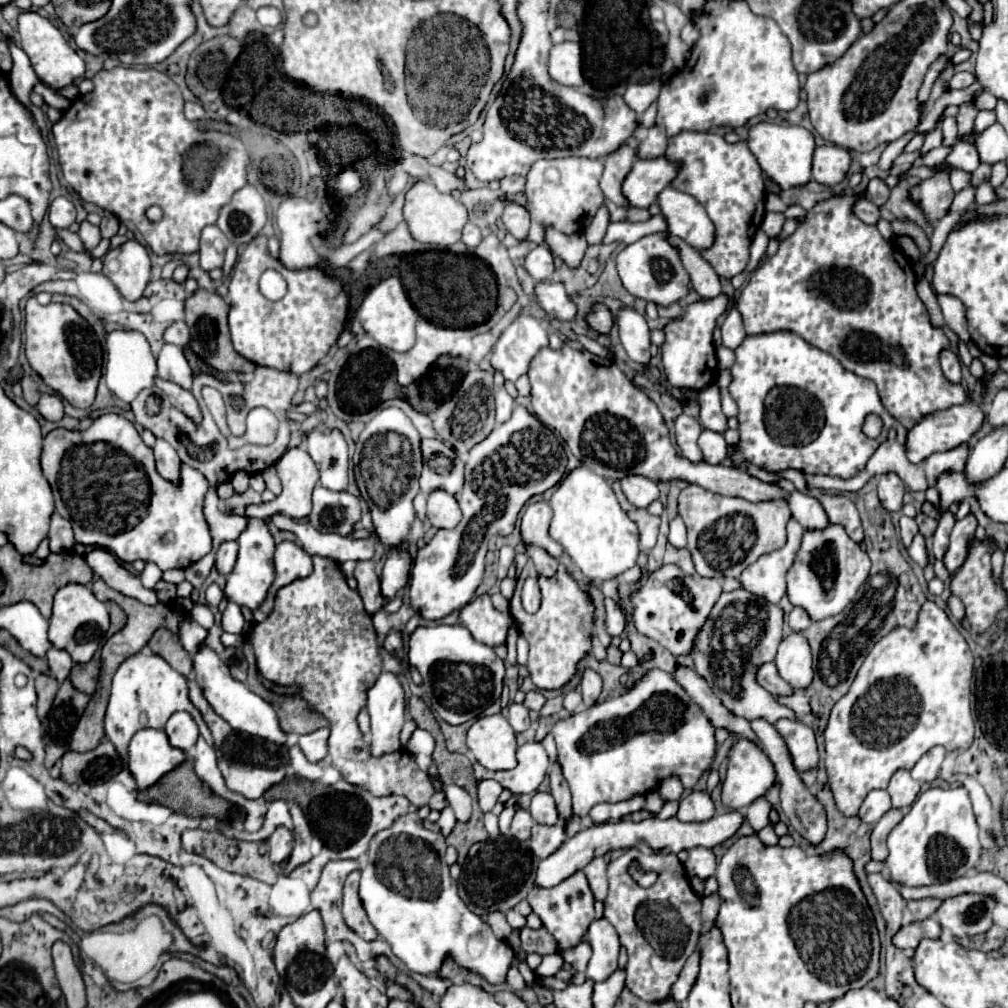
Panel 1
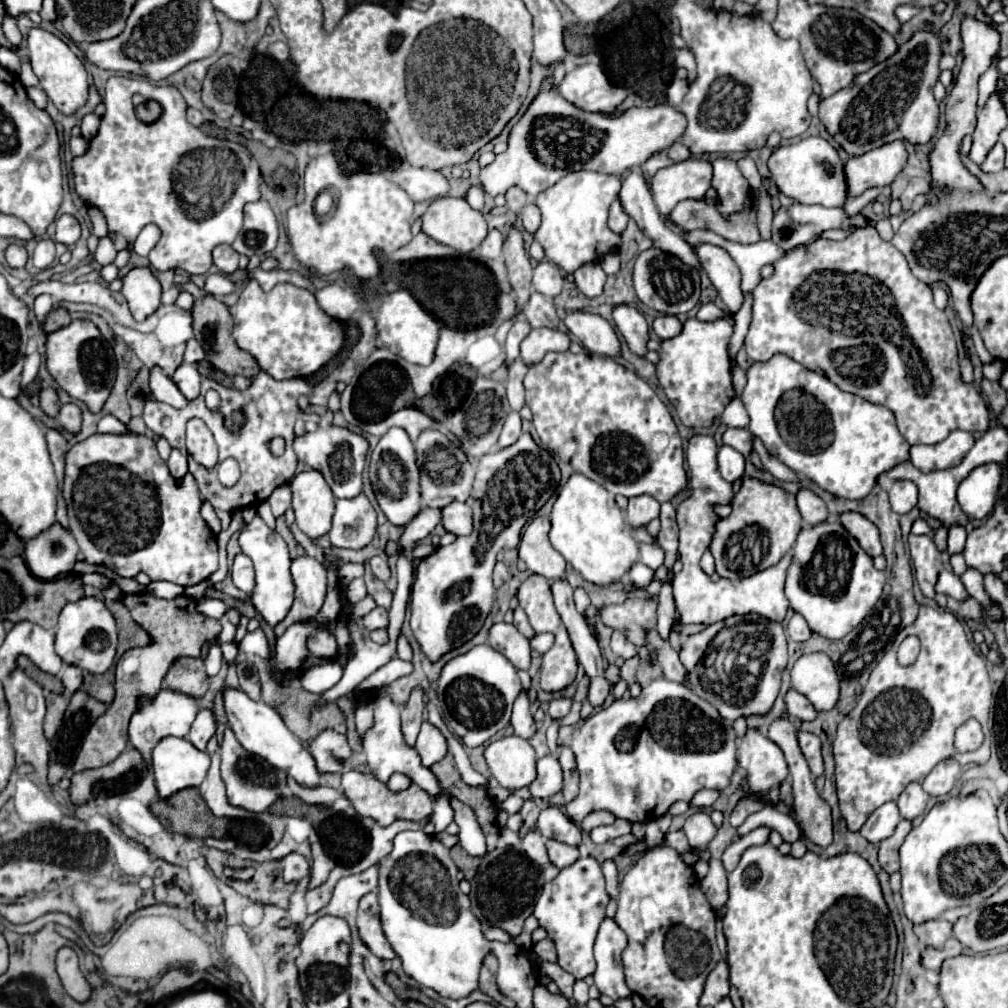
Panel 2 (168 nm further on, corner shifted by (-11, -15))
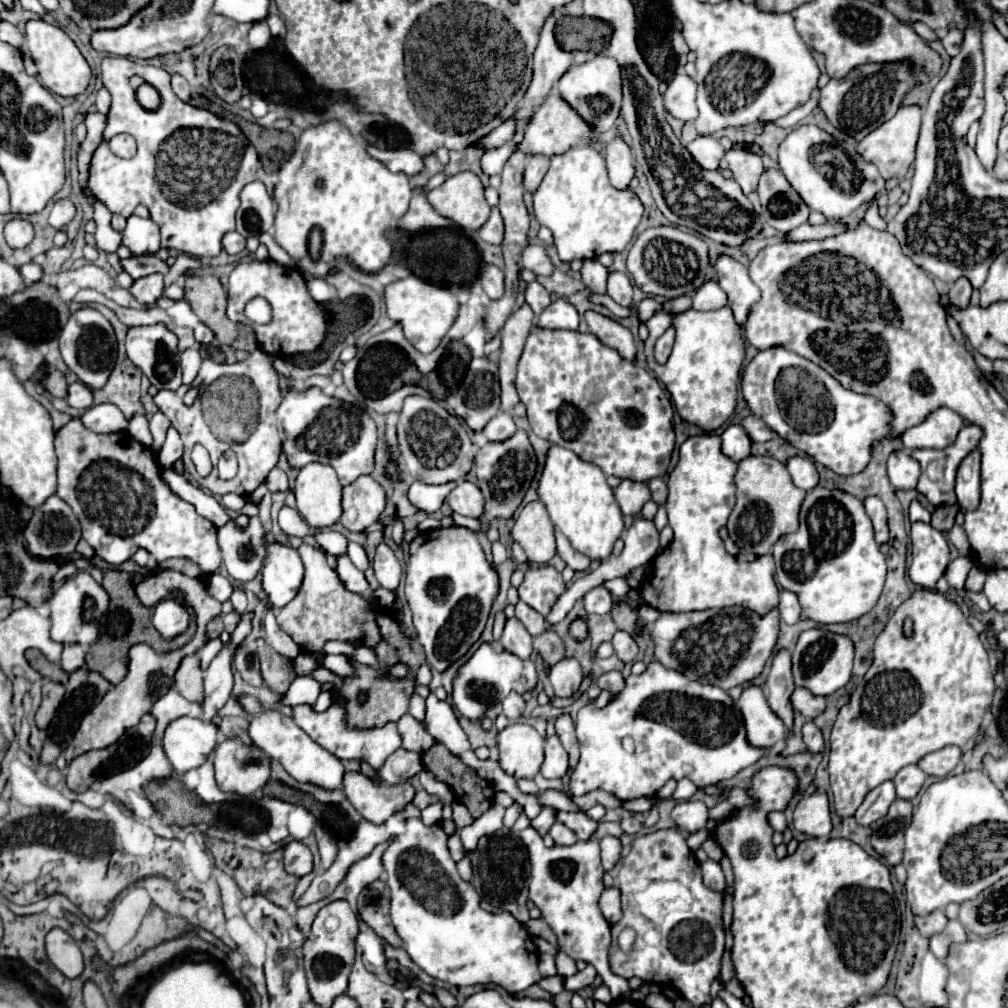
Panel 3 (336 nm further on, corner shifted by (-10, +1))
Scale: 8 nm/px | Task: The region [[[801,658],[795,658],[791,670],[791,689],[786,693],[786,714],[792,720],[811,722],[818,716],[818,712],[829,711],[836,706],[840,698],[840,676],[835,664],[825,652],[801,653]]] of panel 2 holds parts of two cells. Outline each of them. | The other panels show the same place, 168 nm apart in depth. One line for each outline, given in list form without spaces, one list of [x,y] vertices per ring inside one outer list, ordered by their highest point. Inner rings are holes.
[[[825,652],[801,653],[791,670],[791,689],[803,694],[818,712],[829,711],[840,698],[840,676]]]
[[[789,689],[784,699],[788,718],[801,722],[811,722],[817,718],[818,710],[815,710],[813,704],[803,694]]]

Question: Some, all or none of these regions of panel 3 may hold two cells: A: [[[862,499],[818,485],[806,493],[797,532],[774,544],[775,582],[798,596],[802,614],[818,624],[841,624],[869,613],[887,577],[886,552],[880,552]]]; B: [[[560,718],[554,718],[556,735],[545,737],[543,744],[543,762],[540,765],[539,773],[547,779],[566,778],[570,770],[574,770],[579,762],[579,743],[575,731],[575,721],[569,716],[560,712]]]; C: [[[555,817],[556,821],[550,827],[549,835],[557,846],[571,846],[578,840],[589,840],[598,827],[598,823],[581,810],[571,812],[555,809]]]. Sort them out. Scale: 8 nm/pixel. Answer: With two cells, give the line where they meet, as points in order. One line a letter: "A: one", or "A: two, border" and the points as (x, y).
A: one
B: two, border (556, 734), (561, 746), (568, 755), (568, 767), (570, 769)
C: two, border (556, 821), (563, 823), (578, 839)

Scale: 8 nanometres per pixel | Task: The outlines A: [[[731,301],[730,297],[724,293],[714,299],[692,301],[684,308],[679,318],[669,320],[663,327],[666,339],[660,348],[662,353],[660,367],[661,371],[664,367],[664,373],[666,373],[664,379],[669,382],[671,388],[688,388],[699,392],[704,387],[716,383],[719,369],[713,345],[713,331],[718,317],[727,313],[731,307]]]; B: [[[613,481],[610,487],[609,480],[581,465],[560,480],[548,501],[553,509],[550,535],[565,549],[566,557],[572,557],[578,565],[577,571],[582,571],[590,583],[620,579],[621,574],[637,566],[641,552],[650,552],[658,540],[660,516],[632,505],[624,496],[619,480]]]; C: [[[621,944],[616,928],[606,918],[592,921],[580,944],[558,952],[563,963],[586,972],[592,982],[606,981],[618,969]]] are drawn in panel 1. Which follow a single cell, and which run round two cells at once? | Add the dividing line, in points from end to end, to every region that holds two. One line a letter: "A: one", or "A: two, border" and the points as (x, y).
A: one
B: two, border (612, 487), (619, 506), (637, 526), (639, 543), (642, 550)
C: two, border (586, 937), (592, 951), (585, 970)

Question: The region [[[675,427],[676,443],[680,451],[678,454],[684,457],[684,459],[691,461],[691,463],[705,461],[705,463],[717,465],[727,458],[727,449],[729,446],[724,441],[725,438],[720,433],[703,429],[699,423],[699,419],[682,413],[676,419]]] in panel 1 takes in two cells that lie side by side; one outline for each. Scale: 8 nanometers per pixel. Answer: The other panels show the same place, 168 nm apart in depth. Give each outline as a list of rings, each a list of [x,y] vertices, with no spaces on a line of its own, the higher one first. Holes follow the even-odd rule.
[[[682,413],[676,419],[675,423],[676,443],[679,448],[679,456],[691,461],[691,463],[700,463],[703,461],[701,450],[698,448],[697,439],[703,430],[699,419],[684,415]]]
[[[703,429],[697,439],[698,448],[702,452],[703,461],[712,465],[722,463],[727,458],[728,445],[722,434]]]

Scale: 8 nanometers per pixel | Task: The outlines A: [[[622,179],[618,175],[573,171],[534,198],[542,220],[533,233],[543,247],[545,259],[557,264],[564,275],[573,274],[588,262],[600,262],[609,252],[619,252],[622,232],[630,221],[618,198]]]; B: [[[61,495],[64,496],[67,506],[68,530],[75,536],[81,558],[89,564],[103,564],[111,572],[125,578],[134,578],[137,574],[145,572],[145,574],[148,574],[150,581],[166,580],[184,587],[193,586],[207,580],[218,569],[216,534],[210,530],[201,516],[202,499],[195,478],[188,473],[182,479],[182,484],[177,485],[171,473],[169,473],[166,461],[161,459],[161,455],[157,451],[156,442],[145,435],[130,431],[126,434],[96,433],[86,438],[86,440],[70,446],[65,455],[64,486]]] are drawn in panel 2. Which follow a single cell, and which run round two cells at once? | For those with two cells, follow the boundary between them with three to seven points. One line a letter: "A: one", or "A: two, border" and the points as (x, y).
A: two, border (617, 197), (612, 201), (607, 212), (607, 224), (613, 231), (621, 234)
B: one

